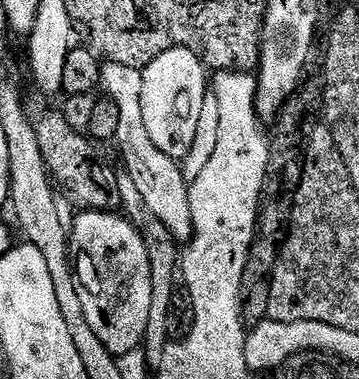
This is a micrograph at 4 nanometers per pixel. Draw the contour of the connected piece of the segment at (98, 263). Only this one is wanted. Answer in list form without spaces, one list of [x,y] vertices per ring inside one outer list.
[[[86,210],[76,214],[76,223],[70,233],[70,246],[74,251],[78,300],[82,300],[82,312],[86,312],[90,328],[94,328],[94,336],[98,336],[108,351],[117,356],[141,349],[150,320],[150,256],[146,256],[142,236],[138,236],[131,221],[119,213]]]

